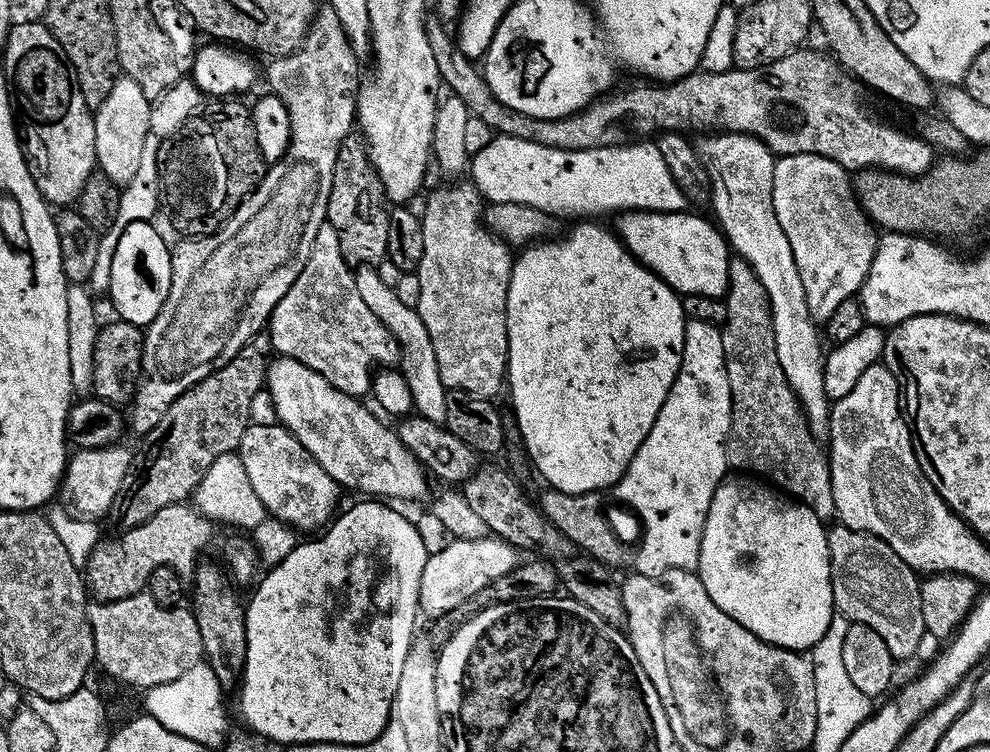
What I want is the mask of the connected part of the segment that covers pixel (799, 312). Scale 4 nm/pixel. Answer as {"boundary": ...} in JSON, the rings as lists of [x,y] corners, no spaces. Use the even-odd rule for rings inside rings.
{"boundary":[[[723,130],[701,136],[704,137],[700,141],[696,140],[694,145],[711,184],[710,205],[712,204],[713,210],[716,211],[718,227],[728,241],[731,251],[744,259],[752,267],[754,274],[758,274],[758,282],[762,282],[762,290],[766,290],[766,298],[770,302],[778,364],[782,366],[782,372],[786,374],[786,380],[798,398],[800,409],[808,420],[813,436],[827,437],[830,401],[824,389],[825,353],[820,352],[820,336],[816,333],[818,324],[812,319],[806,306],[806,290],[802,290],[802,278],[794,262],[794,250],[790,250],[790,238],[786,238],[786,230],[782,230],[781,224],[778,223],[778,214],[774,214],[772,209],[772,179],[777,157],[756,136]]]}

